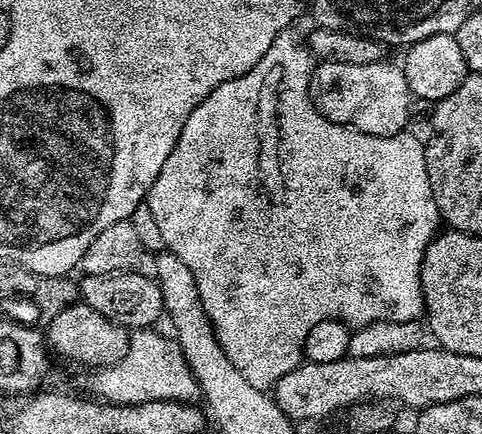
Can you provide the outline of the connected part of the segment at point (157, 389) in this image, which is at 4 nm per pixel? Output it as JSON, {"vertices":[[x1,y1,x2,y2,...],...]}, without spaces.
{"vertices":[[136,330,128,337,128,349,118,364,99,369,98,374,92,374,88,380,88,388,93,397,109,404,141,404,151,400,182,400,195,401,198,396,198,385,192,376,188,363,184,361,184,355,180,345,175,339,159,336,156,330]]}

